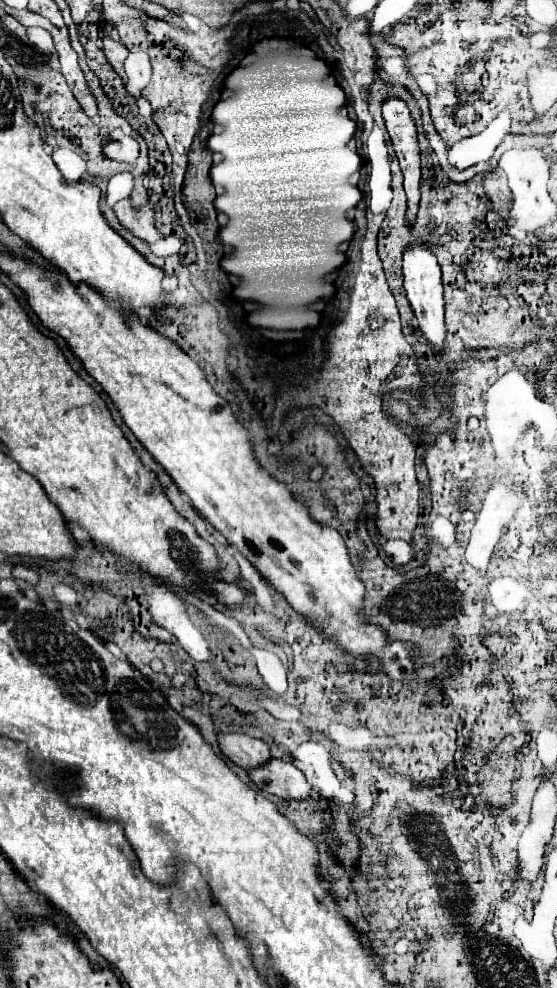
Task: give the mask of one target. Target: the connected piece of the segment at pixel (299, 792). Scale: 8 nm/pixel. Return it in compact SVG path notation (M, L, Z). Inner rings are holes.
M272 759L270 763L250 769L250 779L264 791L282 799L312 799L312 785L306 775L292 763Z

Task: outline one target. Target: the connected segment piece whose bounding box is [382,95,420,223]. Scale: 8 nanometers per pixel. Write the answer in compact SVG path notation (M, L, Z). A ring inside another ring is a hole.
M386 97L382 103L382 115L386 121L388 135L394 143L400 169L404 173L404 191L408 195L408 221L412 223L420 201L420 147L416 123L402 97Z

